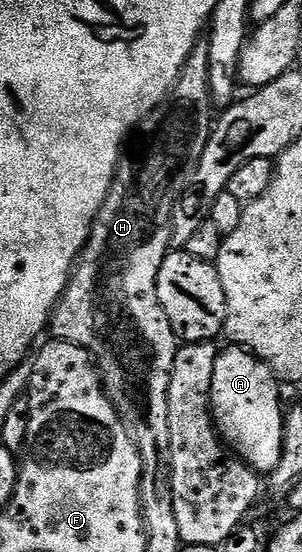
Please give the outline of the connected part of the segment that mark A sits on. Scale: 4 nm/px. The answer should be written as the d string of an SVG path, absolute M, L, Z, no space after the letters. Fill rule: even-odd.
M224 348L217 367L213 367L211 415L215 418L215 428L235 456L260 475L271 474L277 463L281 463L285 405L279 402L279 388L274 371L247 349Z

